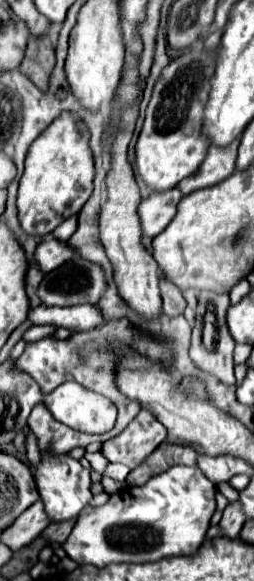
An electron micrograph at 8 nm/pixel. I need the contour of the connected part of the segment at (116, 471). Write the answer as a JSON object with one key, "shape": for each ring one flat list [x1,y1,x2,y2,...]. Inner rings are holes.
{"shape":[[111,463,111,465,105,469,103,475,109,475,109,477,113,477,113,479,117,479,117,481,125,481,125,477,129,475,129,467,125,467,125,465,121,465,121,463]]}

